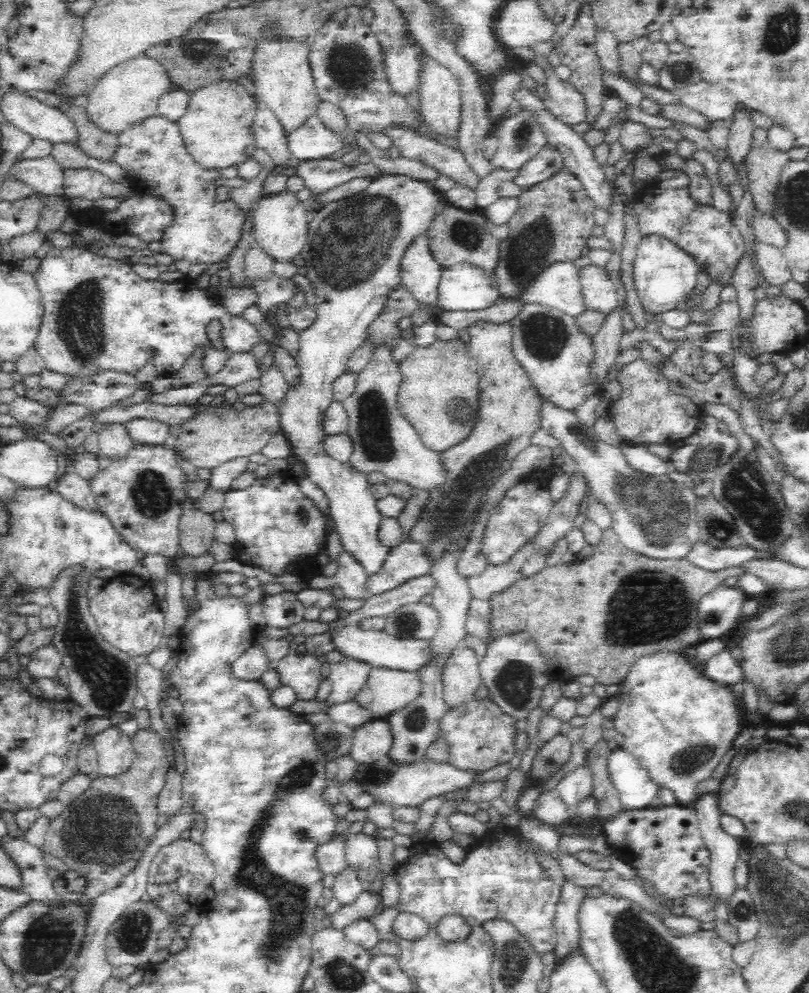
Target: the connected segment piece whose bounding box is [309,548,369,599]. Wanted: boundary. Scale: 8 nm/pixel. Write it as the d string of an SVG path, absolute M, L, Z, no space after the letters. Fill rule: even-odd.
M346 549L340 550L337 556L337 572L329 579L319 579L309 583L310 588L330 589L333 585L340 586L344 596L348 598L369 598L365 594L364 581L367 574L364 565Z

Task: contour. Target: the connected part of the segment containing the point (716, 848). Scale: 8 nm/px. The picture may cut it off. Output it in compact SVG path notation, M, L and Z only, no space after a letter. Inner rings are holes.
M706 792L706 794L699 794L690 804L696 812L696 817L699 820L699 830L701 831L703 840L705 841L706 849L711 855L710 866L710 881L713 885L710 897L712 900L723 898L729 902L730 896L737 890L734 874L737 863L739 862L738 850L742 844L742 839L731 836L725 832L721 826L721 817L723 816L722 809L720 809L718 792Z

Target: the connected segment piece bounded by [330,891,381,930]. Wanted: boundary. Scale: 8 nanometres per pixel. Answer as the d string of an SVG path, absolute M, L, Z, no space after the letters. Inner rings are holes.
M363 891L354 902L340 906L331 914L330 926L336 930L343 930L348 923L369 919L377 911L376 907L379 904L381 904L380 894Z

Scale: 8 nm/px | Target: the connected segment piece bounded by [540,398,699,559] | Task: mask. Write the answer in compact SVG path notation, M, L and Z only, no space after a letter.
M543 398L542 404L540 404L540 427L558 439L563 450L566 450L573 460L577 462L577 468L580 468L585 473L590 493L593 497L592 500L601 502L611 512L611 526L618 533L620 541L628 549L650 558L684 559L692 545L699 541L694 486L683 486L668 480L669 476L666 474L663 476L651 476L634 471L628 464L620 447L598 440L594 429L581 423L576 417L575 411L565 410L546 398Z

